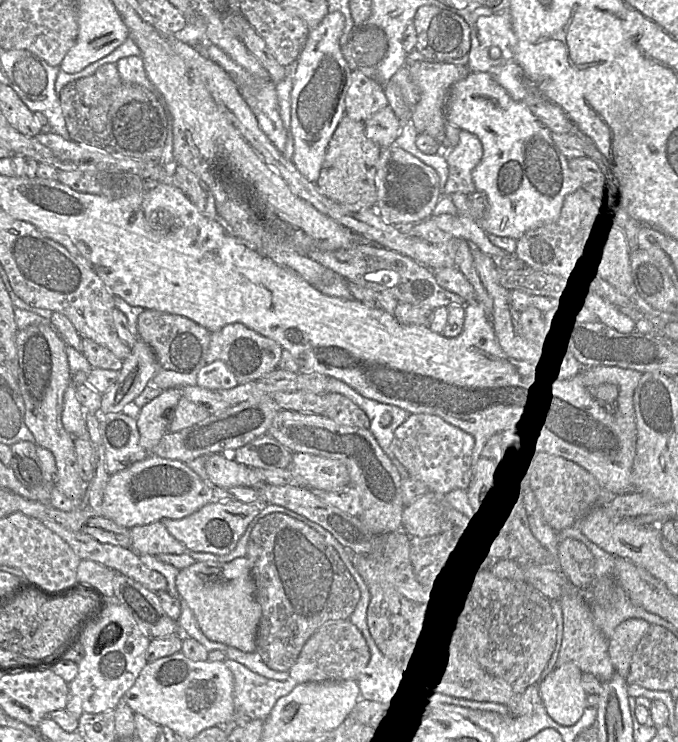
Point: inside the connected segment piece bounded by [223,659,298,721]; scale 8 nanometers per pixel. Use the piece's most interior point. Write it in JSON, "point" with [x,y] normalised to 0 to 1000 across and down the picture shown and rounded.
{"point":[375,938]}

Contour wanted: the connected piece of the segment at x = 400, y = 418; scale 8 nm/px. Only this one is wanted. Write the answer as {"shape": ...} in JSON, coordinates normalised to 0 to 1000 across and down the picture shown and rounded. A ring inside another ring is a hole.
{"shape":[[[481,507],[482,528],[506,531],[529,547],[546,566],[544,580],[555,590],[563,606],[586,632],[591,646],[605,644],[599,631],[583,617],[577,608],[581,581],[600,566],[606,557],[586,547],[538,536],[506,513]]]}

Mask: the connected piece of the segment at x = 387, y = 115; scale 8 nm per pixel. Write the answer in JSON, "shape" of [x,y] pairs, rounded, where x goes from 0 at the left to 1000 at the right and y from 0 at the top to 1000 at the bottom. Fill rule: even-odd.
{"shape":[[[574,142],[538,163],[540,182],[563,201],[581,194],[590,182],[591,170],[593,163]]]}

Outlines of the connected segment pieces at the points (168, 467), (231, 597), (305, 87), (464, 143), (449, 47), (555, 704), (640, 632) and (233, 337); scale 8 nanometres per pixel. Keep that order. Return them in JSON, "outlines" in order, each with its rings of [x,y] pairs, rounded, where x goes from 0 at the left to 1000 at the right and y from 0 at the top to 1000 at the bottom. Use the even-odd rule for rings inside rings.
{"outlines":[[[[218,611],[212,620],[162,640],[152,666],[150,695],[187,713],[239,699],[267,699],[314,677],[314,656],[274,624]]],[[[364,751],[338,757],[295,756],[260,776],[263,805],[283,822],[298,853],[311,864],[358,879],[376,879],[385,818],[376,809],[372,763]]],[[[485,15],[475,28],[456,42],[451,59],[437,80],[438,92],[431,102],[431,218],[440,230],[462,247],[471,240],[485,191],[510,152],[509,133],[518,113],[519,94],[501,59],[506,39],[506,19],[500,15]]],[[[678,174],[677,193],[658,206],[661,240],[652,256],[655,264],[674,259],[693,263],[702,256],[696,229],[706,221],[711,210],[712,197],[706,186]]],[[[624,7],[614,15],[608,32],[615,44],[614,67],[636,84],[665,85],[668,81],[692,75],[693,35],[674,18],[640,7]]],[[[839,892],[817,900],[792,922],[808,964],[826,977],[850,976],[866,953],[858,910],[860,904]]],[[[931,833],[913,841],[897,861],[897,879],[904,898],[923,914],[937,876],[959,845],[959,840],[942,833]]],[[[344,435],[323,446],[311,447],[304,491],[326,485],[345,504],[351,516],[364,516],[409,497],[417,472],[404,458],[383,451],[355,435]]]]}

